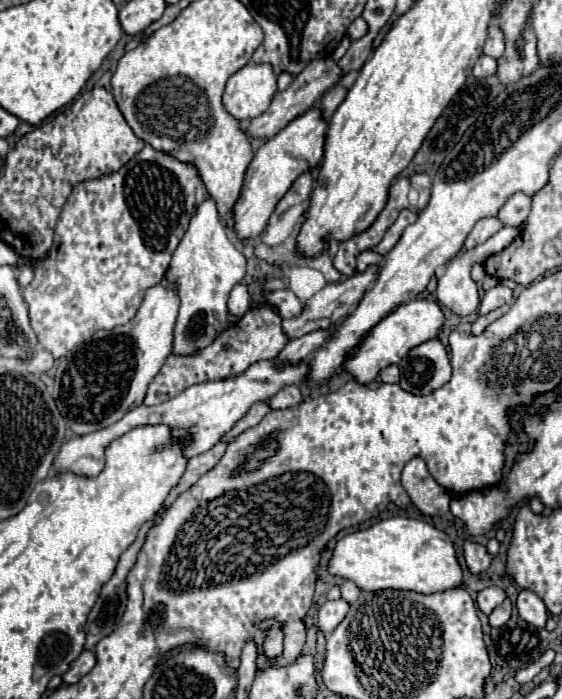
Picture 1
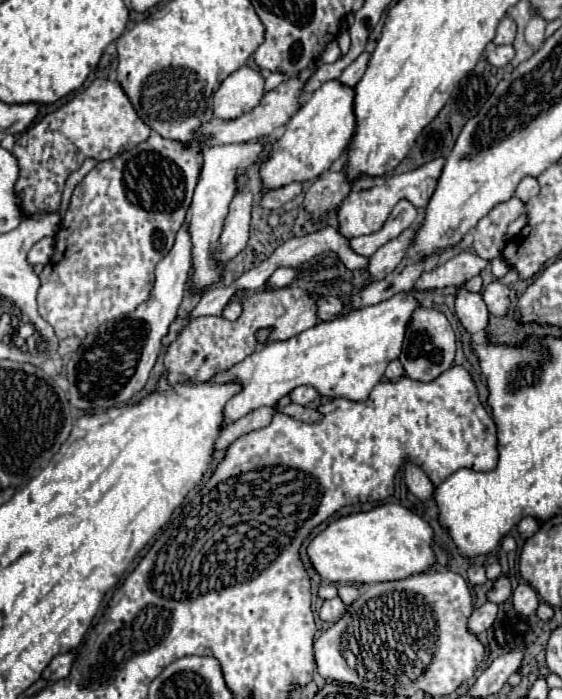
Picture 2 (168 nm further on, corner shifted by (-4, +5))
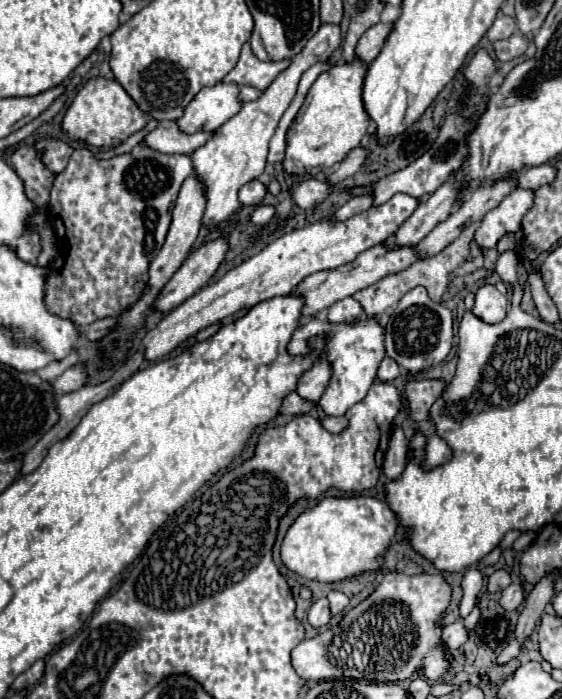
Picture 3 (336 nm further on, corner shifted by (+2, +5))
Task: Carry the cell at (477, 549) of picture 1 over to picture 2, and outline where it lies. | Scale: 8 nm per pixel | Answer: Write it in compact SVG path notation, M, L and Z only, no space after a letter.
M470 566L470 570L468 570L468 582L470 582L472 586L478 586L478 584L486 584L484 566Z

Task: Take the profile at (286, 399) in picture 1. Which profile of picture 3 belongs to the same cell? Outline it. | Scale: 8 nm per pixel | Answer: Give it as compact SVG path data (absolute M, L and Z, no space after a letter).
M318 362L314 364L308 372L304 372L298 380L296 386L296 394L308 402L318 402L326 384L330 378L330 368L326 362Z

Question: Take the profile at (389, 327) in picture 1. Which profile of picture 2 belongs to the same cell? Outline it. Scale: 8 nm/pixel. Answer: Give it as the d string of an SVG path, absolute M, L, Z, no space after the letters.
M400 292L380 304L352 310L328 322L318 322L288 340L268 342L244 362L212 378L216 382L236 380L242 384L242 392L236 394L224 408L224 426L236 422L254 408L274 406L282 396L302 384L314 386L324 398L364 402L370 390L384 376L388 362L400 356L404 328L416 306L418 302L410 294Z

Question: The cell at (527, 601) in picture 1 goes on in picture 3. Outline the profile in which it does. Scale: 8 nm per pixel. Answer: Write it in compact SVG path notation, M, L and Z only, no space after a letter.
M510 584L500 598L500 606L504 606L504 610L518 610L524 604L524 592L520 584Z

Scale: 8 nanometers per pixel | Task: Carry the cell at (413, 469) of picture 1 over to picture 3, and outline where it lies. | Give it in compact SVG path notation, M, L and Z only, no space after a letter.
M396 428L390 438L388 452L384 458L384 470L382 470L390 480L398 480L402 476L406 468L406 452L408 452L408 444L406 444L404 432L402 428Z

